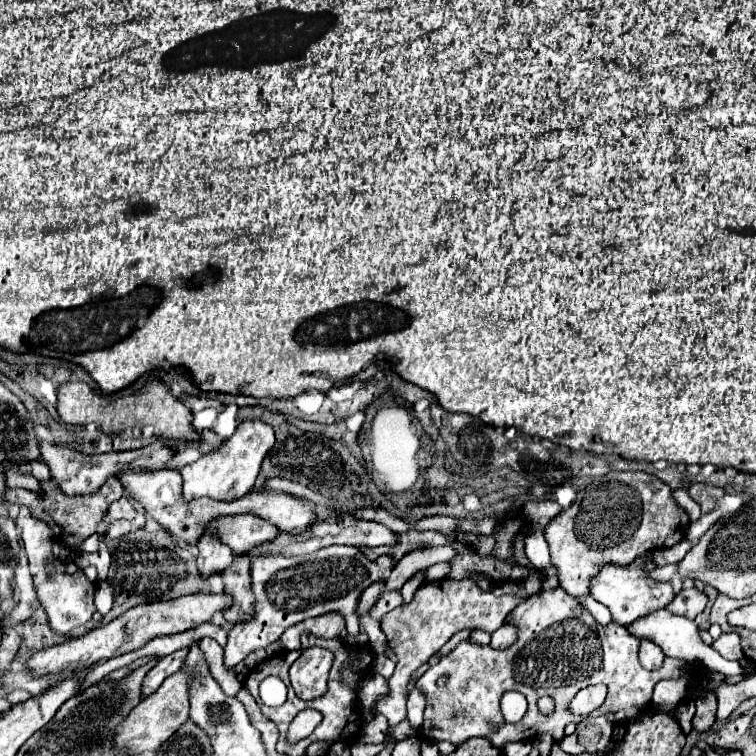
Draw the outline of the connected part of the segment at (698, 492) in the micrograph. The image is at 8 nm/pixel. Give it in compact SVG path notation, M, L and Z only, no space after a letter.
M694 483L688 489L688 495L700 505L702 513L710 513L716 505L716 501L724 495L724 489L714 487L714 485L704 485L704 483Z

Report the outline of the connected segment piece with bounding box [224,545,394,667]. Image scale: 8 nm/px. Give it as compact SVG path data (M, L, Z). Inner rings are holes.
M330 545L310 555L300 557L256 557L252 559L252 591L256 595L256 609L250 621L238 623L228 635L228 645L224 647L224 667L236 667L256 649L266 649L276 643L280 635L290 627L308 617L318 617L324 613L338 611L346 619L346 643L356 646L358 617L356 605L360 593L388 575L394 561L390 557L380 557L378 561L368 561L360 549L348 545Z

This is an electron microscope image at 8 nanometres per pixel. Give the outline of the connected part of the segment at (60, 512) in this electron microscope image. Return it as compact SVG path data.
M110 477L104 483L104 487L100 487L96 493L92 493L88 497L86 495L84 497L68 497L66 493L62 493L58 489L54 479L42 483L42 493L40 495L32 493L32 491L26 491L26 489L8 489L6 491L6 499L14 509L18 509L22 505L30 507L36 519L42 519L44 523L48 523L48 527L54 533L54 541L62 543L66 547L72 547L72 549L78 549L82 545L82 541L88 539L96 531L96 525L106 515L108 505L112 501L120 499L120 497L122 497L122 485L120 485L120 481L116 477Z

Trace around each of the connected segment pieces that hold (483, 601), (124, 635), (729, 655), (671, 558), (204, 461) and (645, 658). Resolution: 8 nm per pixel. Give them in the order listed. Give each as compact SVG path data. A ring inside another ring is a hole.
M540 571L532 573L528 579L524 580L524 588L527 597L516 597L504 595L496 597L484 589L480 589L474 581L462 579L462 581L450 581L450 579L440 579L440 581L428 581L422 585L414 599L404 605L396 607L390 613L382 617L382 631L388 637L388 643L392 647L392 653L398 657L398 665L394 675L388 679L390 685L390 695L380 699L376 703L376 711L388 717L388 727L392 729L400 721L406 719L406 689L408 689L408 679L410 675L428 659L440 651L440 647L458 631L462 629L482 629L488 633L494 633L502 623L504 617L516 607L524 602L530 595L542 589L542 579L544 575Z
M194 593L194 595L178 597L172 601L138 605L138 607L126 611L122 617L118 617L106 625L94 627L76 639L68 639L60 645L54 645L54 647L48 647L48 649L34 653L26 661L26 667L34 677L42 677L42 675L50 675L50 673L62 673L62 671L86 669L86 667L92 667L94 663L108 661L112 657L136 651L156 637L174 635L174 633L194 629L194 627L210 621L216 611L228 609L230 603L232 603L232 599L226 593Z
M723 633L717 640L712 644L712 648L716 650L724 659L742 659L742 647L740 647L740 637L737 633Z
M684 539L684 541L678 541L676 545L672 545L668 549L656 549L656 551L652 551L652 563L658 567L678 563L690 547L692 547L692 543L688 539Z
M244 421L236 433L224 441L224 445L218 451L212 451L198 461L186 465L182 473L182 495L186 501L192 501L196 497L210 497L216 501L236 501L248 493L258 477L260 463L268 449L274 445L274 431L270 425L262 421Z
M642 639L640 643L640 663L644 669L660 669L664 661L664 653L648 639Z

